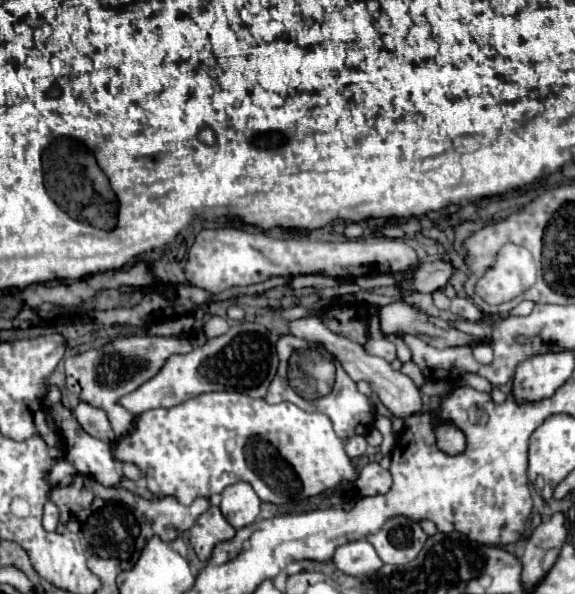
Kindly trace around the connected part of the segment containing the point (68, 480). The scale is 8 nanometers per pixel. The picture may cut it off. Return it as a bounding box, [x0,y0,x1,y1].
[50,461,76,487]

